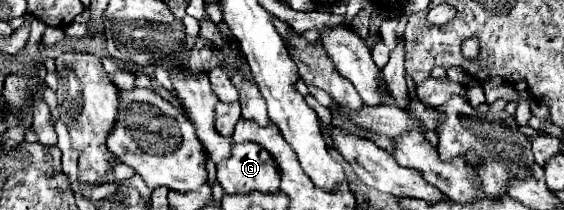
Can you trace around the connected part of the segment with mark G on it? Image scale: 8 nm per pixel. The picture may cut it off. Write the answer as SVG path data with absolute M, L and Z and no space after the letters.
M254 142L234 144L232 156L218 166L218 182L230 194L236 192L276 192L280 188L280 172L276 162L264 148Z

